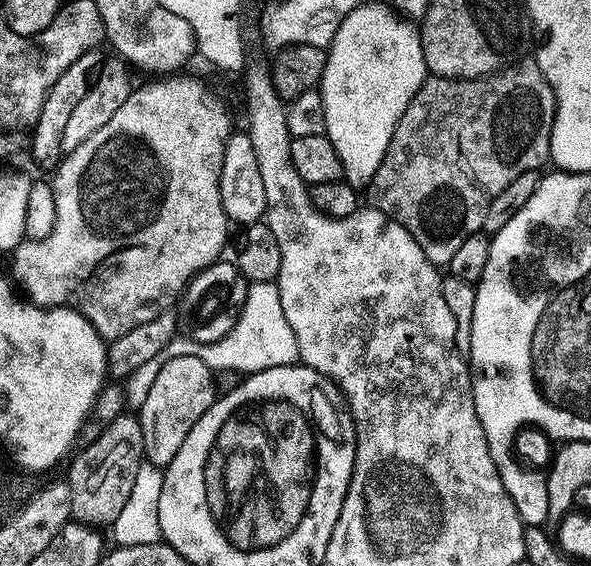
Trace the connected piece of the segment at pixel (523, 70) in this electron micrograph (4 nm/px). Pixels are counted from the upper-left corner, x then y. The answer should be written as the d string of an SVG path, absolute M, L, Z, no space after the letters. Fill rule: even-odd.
M514 62L512 65L506 65L500 71L494 71L491 75L484 75L481 79L444 79L438 75L426 78L425 84L417 90L415 97L411 97L411 105L399 117L399 125L395 125L395 133L391 137L391 145L387 145L387 153L375 169L375 175L367 188L369 194L368 206L374 211L382 211L389 219L394 219L399 225L403 225L413 236L423 249L423 253L435 265L447 265L451 261L451 256L455 254L455 249L467 241L467 237L478 234L484 228L487 209L519 173L528 171L540 172L544 163L550 162L549 158L549 138L553 128L553 116L555 114L555 100L551 85L543 77L543 73L537 67L536 62L521 63Z

